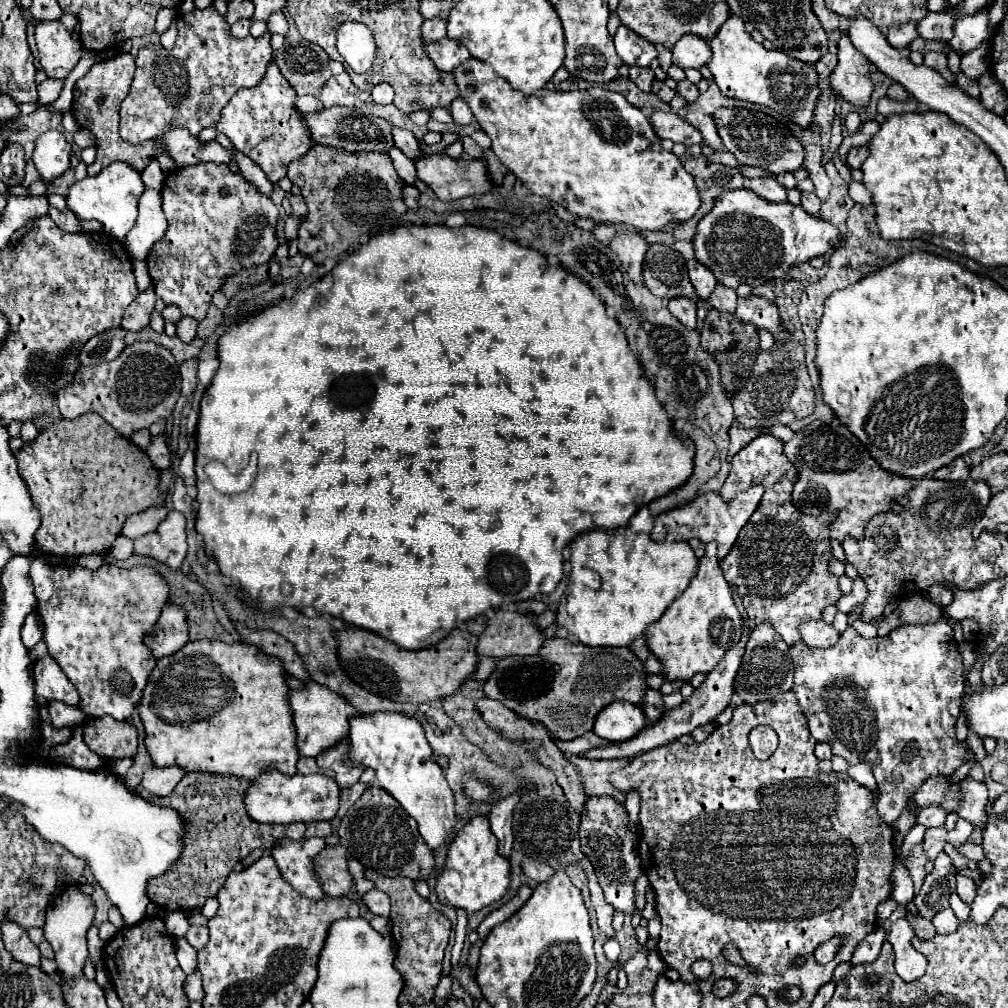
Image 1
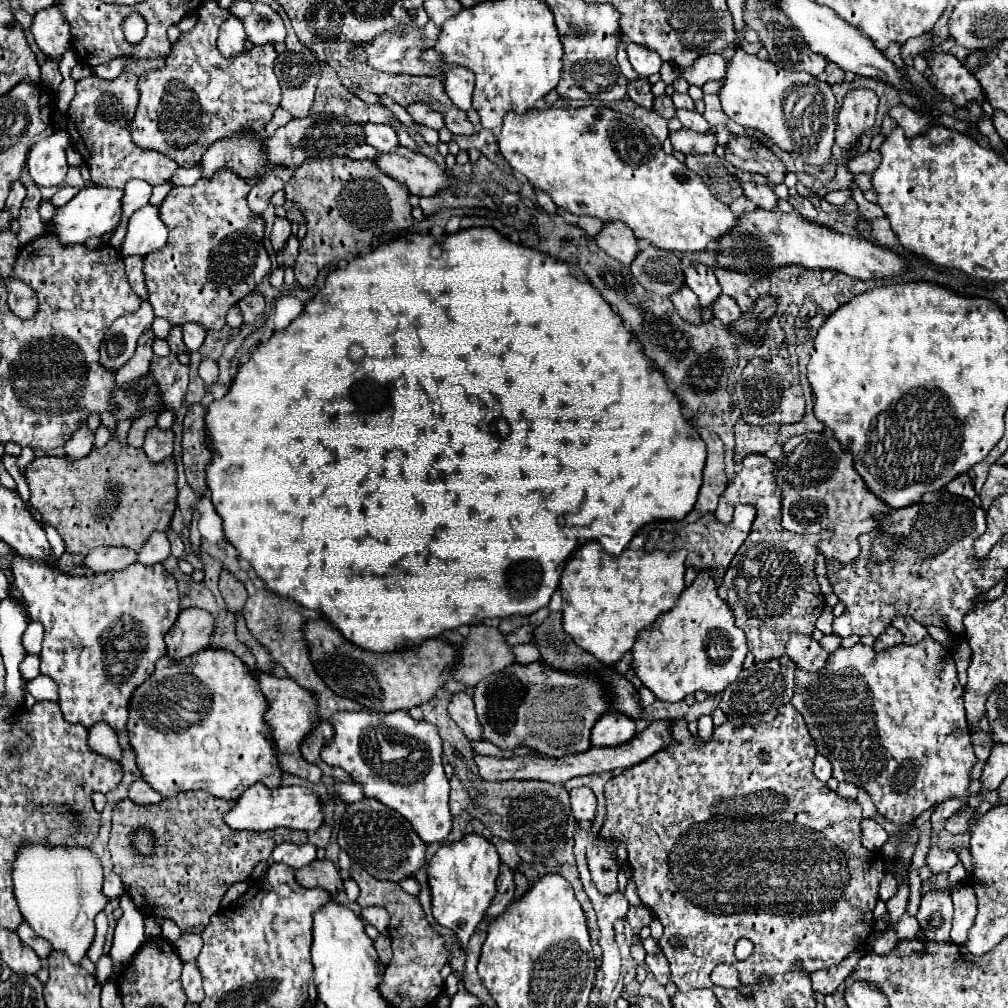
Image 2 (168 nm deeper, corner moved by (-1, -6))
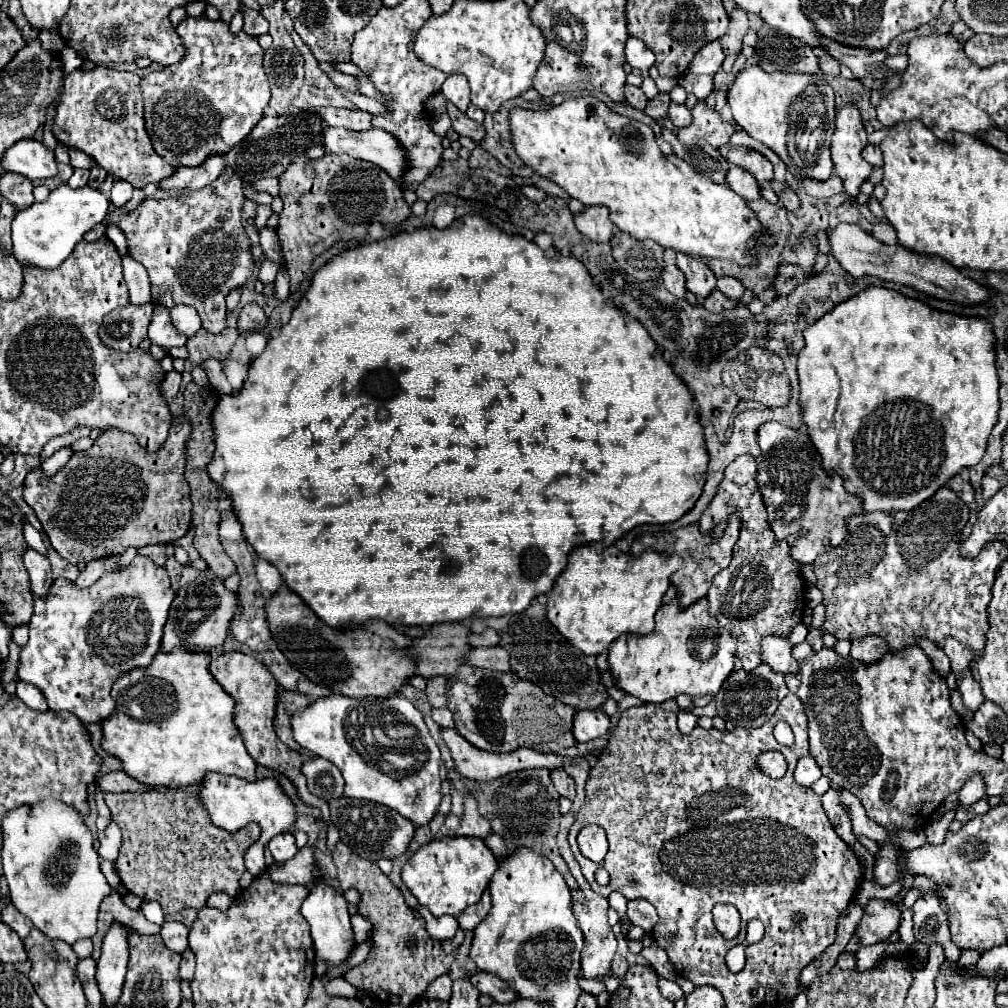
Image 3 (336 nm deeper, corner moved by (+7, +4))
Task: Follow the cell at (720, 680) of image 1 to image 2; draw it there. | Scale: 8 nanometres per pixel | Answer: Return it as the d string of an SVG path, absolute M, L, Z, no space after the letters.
M653 721L643 733L635 735L629 743L623 743L621 747L591 747L589 751L581 755L565 755L565 759L549 759L541 755L525 755L525 757L487 757L475 753L475 763L479 769L481 779L499 783L509 779L523 779L523 781L547 781L547 783L565 783L567 779L601 773L601 771L615 771L615 769L629 769L647 757L655 755L659 749L669 745L669 723L671 721Z

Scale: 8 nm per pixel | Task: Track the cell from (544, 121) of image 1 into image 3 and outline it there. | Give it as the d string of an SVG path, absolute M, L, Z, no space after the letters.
M575 97L545 111L511 109L509 111L511 143L525 165L541 177L555 181L569 197L585 205L605 205L611 221L637 239L653 239L663 249L671 247L681 253L731 259L739 265L749 265L745 243L761 229L755 213L747 207L743 197L737 197L729 187L713 183L709 177L697 173L689 163L675 155L665 157L659 151L655 133L645 123L633 121L625 115L613 113L603 101L595 97Z

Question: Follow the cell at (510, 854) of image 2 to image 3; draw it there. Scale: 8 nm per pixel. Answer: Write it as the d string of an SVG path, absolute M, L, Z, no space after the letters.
M465 797L465 813L461 819L461 827L457 829L457 835L475 835L485 838L491 832L489 821L479 815L477 801L473 797Z

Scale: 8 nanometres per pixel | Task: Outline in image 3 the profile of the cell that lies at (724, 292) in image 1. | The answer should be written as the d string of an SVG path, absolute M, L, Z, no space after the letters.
M715 289L715 291L713 291L713 293L703 301L703 307L705 307L707 311L721 313L721 311L725 311L725 309L733 309L735 303L733 303L731 299L727 299L719 289Z

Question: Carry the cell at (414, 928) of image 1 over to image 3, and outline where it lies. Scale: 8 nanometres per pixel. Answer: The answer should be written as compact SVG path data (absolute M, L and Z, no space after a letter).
M341 841L333 851L333 861L337 865L337 879L342 891L355 887L361 893L359 913L365 915L373 925L371 955L365 963L349 969L345 973L345 979L359 991L371 991L383 1003L411 1005L413 999L419 999L425 993L427 985L437 975L449 971L453 957L445 955L441 951L441 943L427 935L421 913L405 903L403 893L391 883L387 875L381 873L375 863L357 857Z

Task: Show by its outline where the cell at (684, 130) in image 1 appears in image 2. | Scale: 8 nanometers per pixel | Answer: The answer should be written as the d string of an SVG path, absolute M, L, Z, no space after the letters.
M681 129L677 133L669 135L673 149L681 151L685 155L689 153L713 153L717 147L717 137L713 131L707 133L695 133L689 129Z

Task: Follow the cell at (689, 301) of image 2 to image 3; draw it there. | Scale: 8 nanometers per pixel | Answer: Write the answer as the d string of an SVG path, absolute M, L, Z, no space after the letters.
M667 265L663 269L663 285L665 289L669 289L669 293L673 293L675 297L685 297L687 289L685 289L685 277L683 273L679 271L677 265Z

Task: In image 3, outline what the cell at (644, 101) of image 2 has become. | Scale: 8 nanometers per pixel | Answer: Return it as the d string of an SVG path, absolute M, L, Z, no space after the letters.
M625 85L625 97L627 97L627 103L633 105L635 109L645 109L645 105L647 105L647 97L641 91L641 87Z

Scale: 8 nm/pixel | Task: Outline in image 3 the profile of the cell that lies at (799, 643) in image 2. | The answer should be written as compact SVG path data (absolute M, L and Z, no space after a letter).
M769 635L761 643L763 661L773 667L777 673L795 673L799 669L799 661L793 657L793 645L789 637Z

